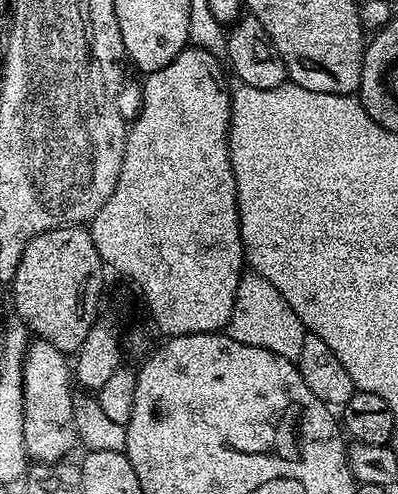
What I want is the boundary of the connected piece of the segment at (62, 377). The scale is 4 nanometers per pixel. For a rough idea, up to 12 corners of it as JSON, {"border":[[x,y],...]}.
{"border":[[50,342],[24,355],[29,461],[77,447],[74,372]]}

